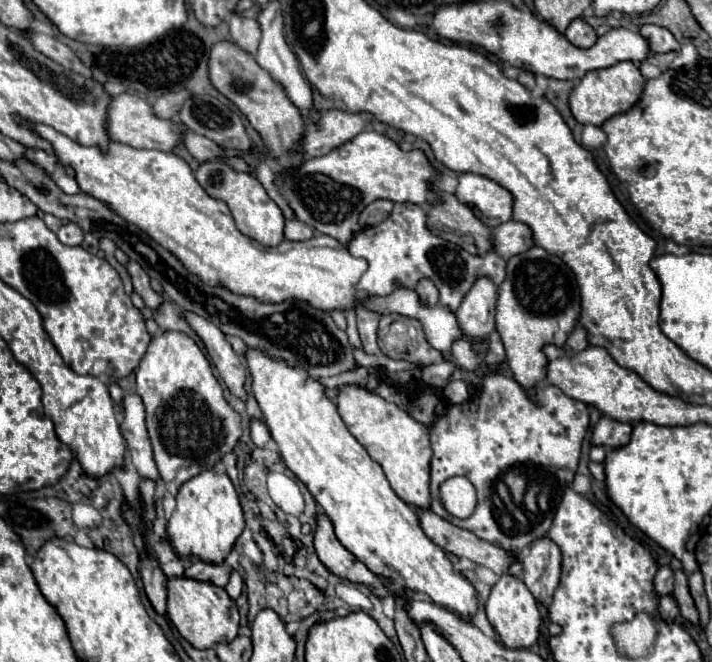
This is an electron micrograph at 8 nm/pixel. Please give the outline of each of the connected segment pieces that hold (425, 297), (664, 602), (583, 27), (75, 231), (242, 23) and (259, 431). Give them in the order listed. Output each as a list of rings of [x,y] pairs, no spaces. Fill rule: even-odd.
[[[421,279],[415,289],[417,289],[423,303],[427,303],[427,305],[437,305],[439,303],[439,291],[437,291],[437,287],[431,279]]]
[[[667,595],[667,597],[661,597],[657,611],[659,611],[661,619],[667,621],[667,623],[671,623],[671,621],[679,615],[679,607],[677,607],[677,603],[673,601],[673,597],[669,597],[669,595]]]
[[[575,19],[569,23],[565,37],[575,45],[575,47],[591,47],[597,41],[597,35],[591,25],[587,25],[583,19]]]
[[[67,223],[67,225],[63,225],[63,227],[59,229],[57,237],[59,237],[59,241],[65,243],[65,245],[81,245],[81,241],[83,241],[83,231],[81,231],[79,225],[75,225],[75,223]]]
[[[231,13],[229,15],[229,31],[231,31],[231,39],[245,51],[255,53],[257,45],[259,45],[259,37],[261,37],[261,29],[259,23],[251,17],[243,17],[239,13]]]
[[[251,419],[251,439],[257,447],[265,447],[265,443],[271,439],[271,433],[263,419]]]

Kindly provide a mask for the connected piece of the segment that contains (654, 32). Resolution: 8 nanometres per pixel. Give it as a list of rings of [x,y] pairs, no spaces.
[[[643,25],[639,27],[639,33],[649,41],[653,53],[667,53],[667,51],[679,51],[681,45],[675,41],[671,31],[659,27],[659,25]]]

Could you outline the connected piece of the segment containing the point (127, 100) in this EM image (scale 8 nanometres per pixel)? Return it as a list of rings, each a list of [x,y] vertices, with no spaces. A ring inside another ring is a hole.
[[[121,93],[111,97],[111,105],[107,107],[107,135],[111,141],[125,143],[137,149],[157,149],[157,151],[171,151],[183,135],[183,127],[173,121],[165,121],[155,117],[149,103],[137,95]]]

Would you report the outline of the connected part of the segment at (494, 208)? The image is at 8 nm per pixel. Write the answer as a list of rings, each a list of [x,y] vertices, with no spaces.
[[[473,173],[459,175],[455,197],[467,207],[471,207],[487,227],[495,227],[497,223],[505,223],[511,219],[511,193],[487,177]]]

